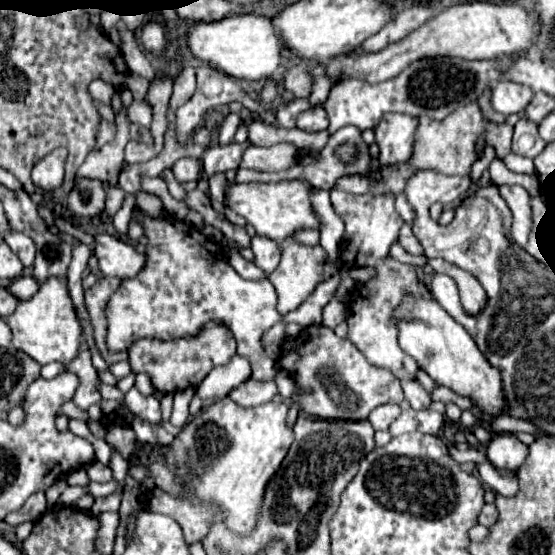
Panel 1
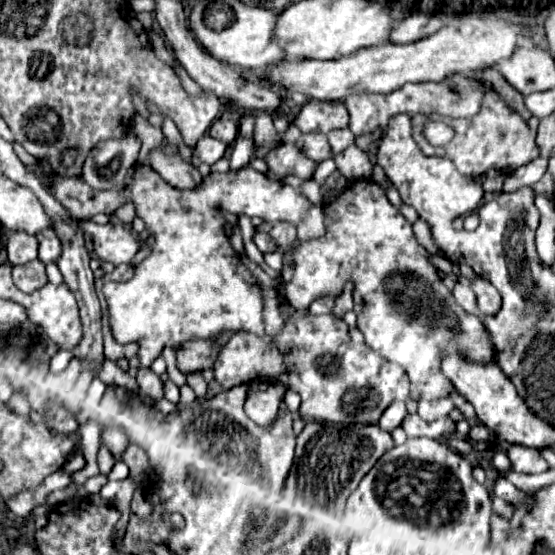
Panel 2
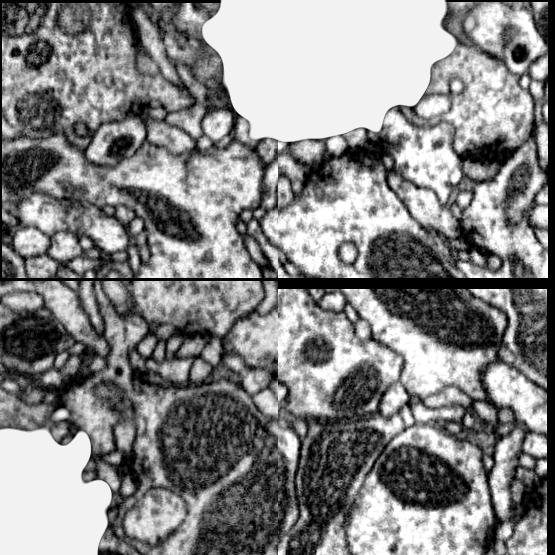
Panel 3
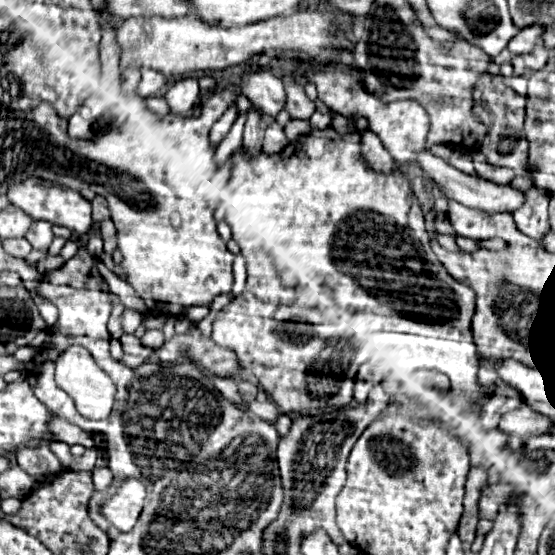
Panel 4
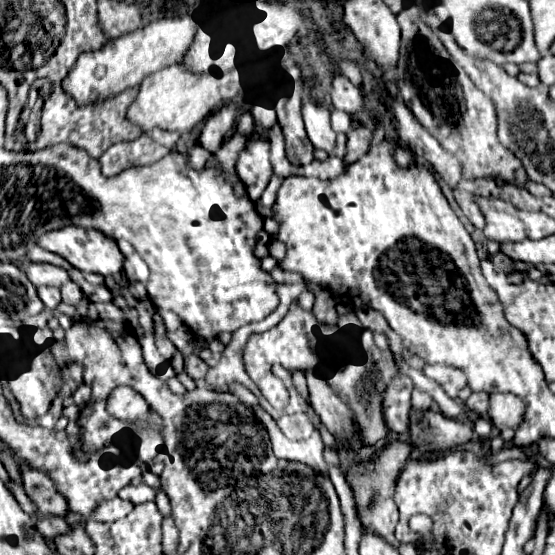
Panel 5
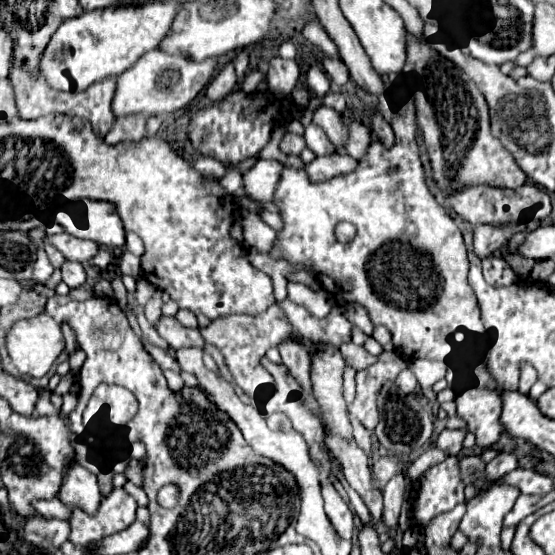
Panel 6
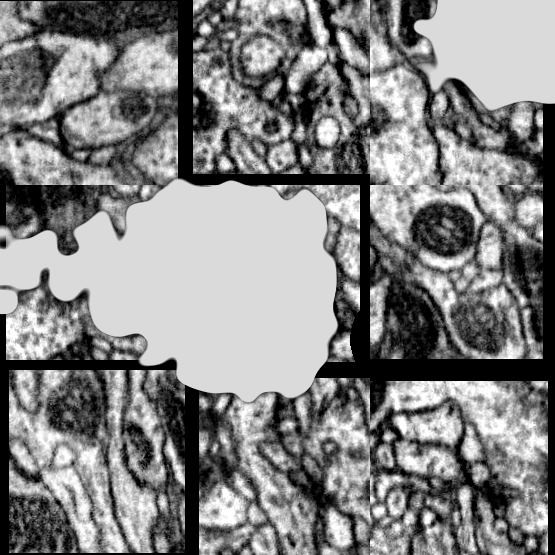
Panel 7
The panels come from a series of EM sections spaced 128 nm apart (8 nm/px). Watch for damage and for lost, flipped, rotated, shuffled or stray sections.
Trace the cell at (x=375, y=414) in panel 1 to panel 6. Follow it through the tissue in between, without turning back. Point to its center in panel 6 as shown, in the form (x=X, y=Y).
(x=370, y=381)

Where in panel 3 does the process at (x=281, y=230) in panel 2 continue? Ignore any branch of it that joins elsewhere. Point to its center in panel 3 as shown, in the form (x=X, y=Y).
(x=281, y=197)

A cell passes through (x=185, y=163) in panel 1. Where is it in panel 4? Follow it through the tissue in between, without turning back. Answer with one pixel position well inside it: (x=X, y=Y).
(x=182, y=98)

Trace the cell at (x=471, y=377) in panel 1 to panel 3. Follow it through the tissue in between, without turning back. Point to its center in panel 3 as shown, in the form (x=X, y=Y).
(x=537, y=411)

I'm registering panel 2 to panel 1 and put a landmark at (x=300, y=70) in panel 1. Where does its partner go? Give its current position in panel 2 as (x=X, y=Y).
(x=326, y=67)

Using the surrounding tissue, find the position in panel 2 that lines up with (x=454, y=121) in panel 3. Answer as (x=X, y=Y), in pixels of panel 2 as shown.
(x=461, y=146)

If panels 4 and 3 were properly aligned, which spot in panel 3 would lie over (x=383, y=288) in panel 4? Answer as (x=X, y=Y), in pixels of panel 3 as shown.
(x=411, y=317)

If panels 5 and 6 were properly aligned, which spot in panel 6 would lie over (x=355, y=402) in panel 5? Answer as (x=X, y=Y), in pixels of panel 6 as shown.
(x=338, y=395)

